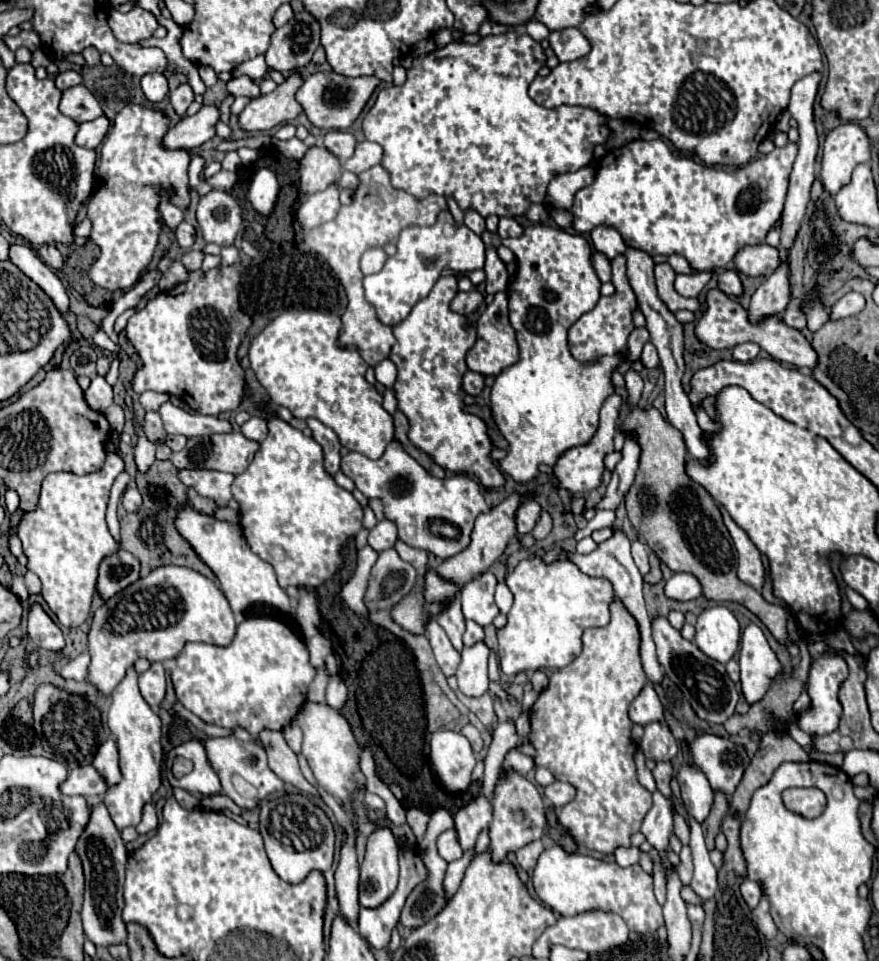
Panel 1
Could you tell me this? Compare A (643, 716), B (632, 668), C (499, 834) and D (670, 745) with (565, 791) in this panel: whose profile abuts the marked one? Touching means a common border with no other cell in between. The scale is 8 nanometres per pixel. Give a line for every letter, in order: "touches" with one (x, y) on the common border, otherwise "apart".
A: apart
B: touches (573, 796)
C: touches (543, 796)
D: apart

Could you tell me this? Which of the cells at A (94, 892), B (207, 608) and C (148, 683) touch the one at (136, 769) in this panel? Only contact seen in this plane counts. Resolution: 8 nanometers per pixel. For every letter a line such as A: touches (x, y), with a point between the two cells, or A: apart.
A: touches (110, 815)
B: touches (121, 680)
C: touches (143, 696)

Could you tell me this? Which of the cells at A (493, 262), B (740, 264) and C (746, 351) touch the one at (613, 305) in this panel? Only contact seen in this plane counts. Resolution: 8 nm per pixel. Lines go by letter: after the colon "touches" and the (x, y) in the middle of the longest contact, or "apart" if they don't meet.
A: apart
B: apart
C: apart

